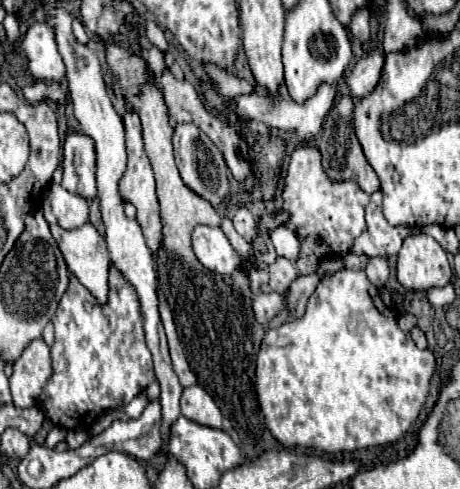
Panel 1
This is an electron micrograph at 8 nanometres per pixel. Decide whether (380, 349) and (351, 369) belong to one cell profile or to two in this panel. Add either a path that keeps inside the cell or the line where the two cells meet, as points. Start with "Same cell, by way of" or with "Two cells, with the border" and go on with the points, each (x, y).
Same cell, by way of (364, 355)

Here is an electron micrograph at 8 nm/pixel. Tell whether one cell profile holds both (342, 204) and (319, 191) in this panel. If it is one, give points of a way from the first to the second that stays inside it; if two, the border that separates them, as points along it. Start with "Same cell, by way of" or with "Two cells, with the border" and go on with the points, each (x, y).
Same cell, by way of (335, 211)

